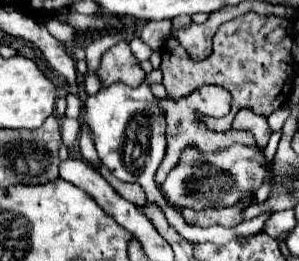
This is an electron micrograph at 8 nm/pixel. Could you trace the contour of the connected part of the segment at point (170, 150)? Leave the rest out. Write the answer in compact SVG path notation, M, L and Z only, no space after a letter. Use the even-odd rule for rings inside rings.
M181 98L181 100L161 100L161 110L167 118L167 154L155 174L155 184L157 188L163 184L163 180L167 178L167 174L171 172L171 168L177 166L179 162L179 156L183 152L185 146L195 146L199 148L201 152L217 152L217 150L223 150L223 148L229 148L233 144L245 144L245 146L257 146L253 134L249 130L235 130L235 128L229 128L225 132L213 132L209 130L199 118L197 118L197 108L191 104L191 98Z

